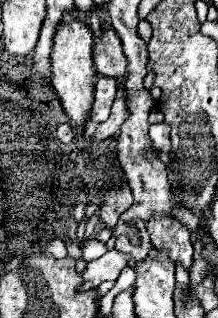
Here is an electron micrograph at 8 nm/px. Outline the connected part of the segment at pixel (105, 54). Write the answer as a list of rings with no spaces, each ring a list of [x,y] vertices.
[[[105,26],[103,34],[93,44],[93,62],[95,62],[97,72],[103,76],[117,78],[117,76],[127,74],[125,72],[127,60],[123,56],[123,48],[119,44],[119,38],[111,26]]]

